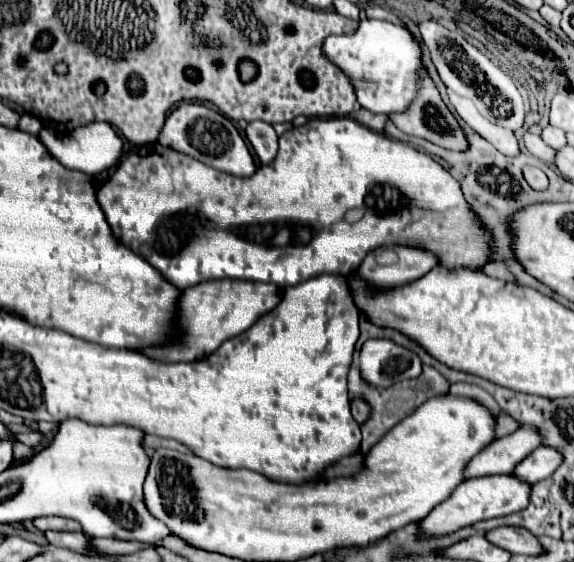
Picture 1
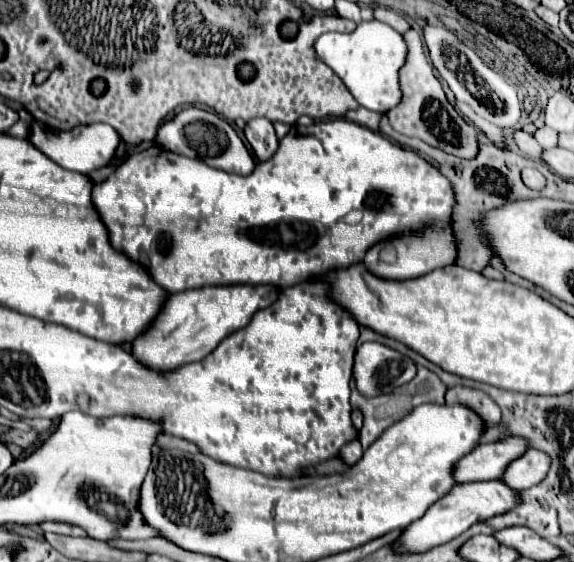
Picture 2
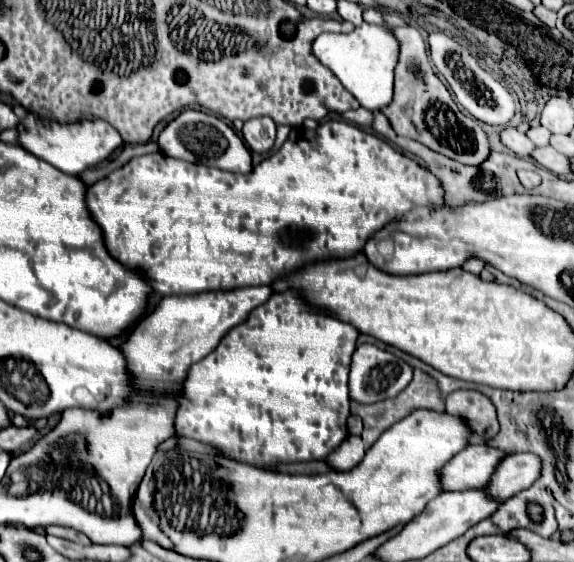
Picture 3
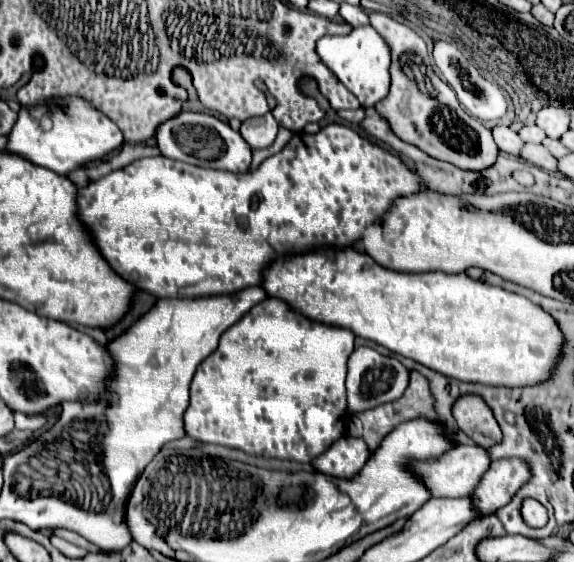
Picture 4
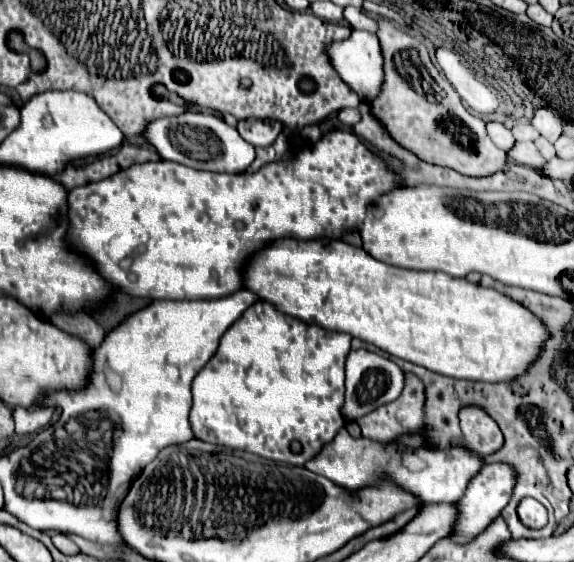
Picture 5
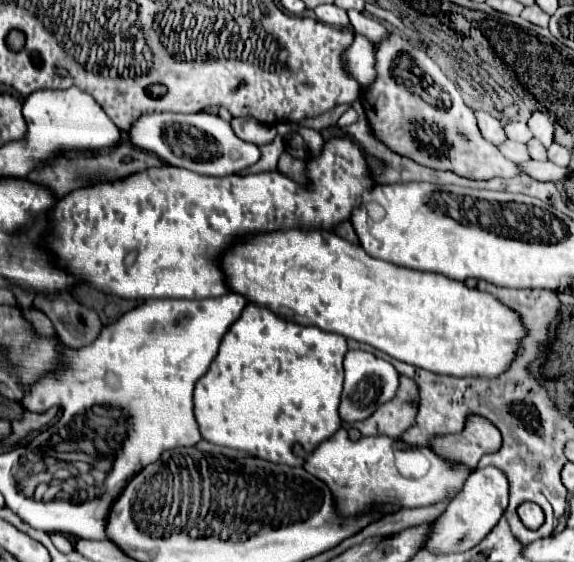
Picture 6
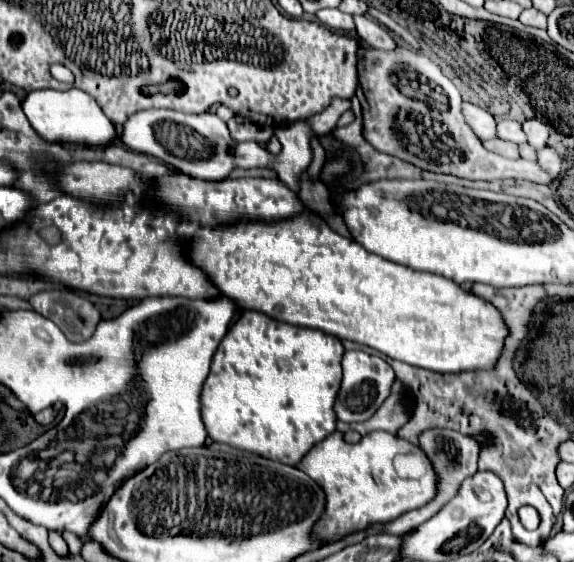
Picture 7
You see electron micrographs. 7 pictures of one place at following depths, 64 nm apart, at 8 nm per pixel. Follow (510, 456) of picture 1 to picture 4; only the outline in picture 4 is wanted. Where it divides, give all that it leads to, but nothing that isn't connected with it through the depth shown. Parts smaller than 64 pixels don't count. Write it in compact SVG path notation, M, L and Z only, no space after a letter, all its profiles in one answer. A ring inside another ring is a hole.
M474 444L474 446L456 446L448 452L448 456L418 464L418 468L414 468L414 472L422 476L424 484L430 488L432 496L456 498L456 496L468 496L476 488L476 484L482 480L484 472L490 468L490 464L492 464L492 460L490 460L488 450L478 448Z

